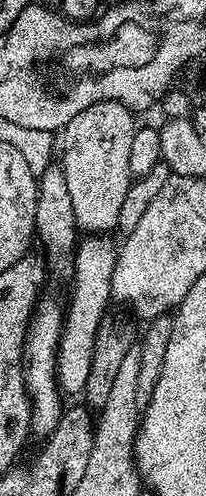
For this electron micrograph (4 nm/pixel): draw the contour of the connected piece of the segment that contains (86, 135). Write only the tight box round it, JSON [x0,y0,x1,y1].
[59,102,135,236]

